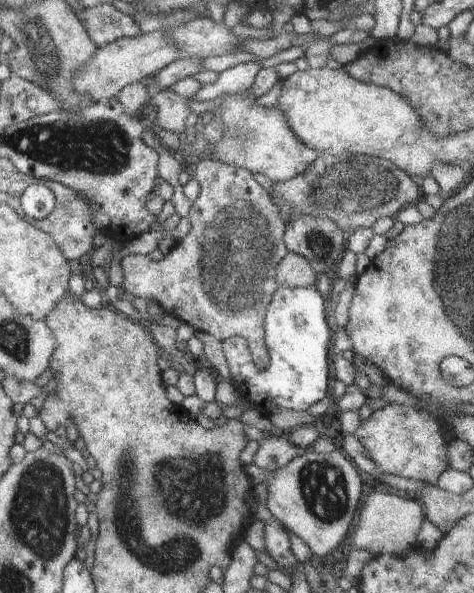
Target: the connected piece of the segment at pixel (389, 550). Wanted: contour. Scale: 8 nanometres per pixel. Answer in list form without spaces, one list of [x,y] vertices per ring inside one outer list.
[[[377,489],[359,508],[352,529],[355,530],[351,541],[353,549],[367,549],[374,556],[385,554],[402,556],[406,551],[417,546],[417,534],[421,529],[424,516],[424,508],[417,501],[387,494]]]

